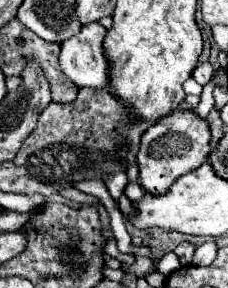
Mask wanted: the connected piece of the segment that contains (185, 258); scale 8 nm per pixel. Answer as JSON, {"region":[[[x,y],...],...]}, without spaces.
{"region":[[[183,242],[183,244],[179,244],[173,252],[177,254],[181,266],[187,266],[187,264],[191,264],[191,258],[193,258],[193,252],[195,252],[195,246],[189,244],[189,242]]]}

